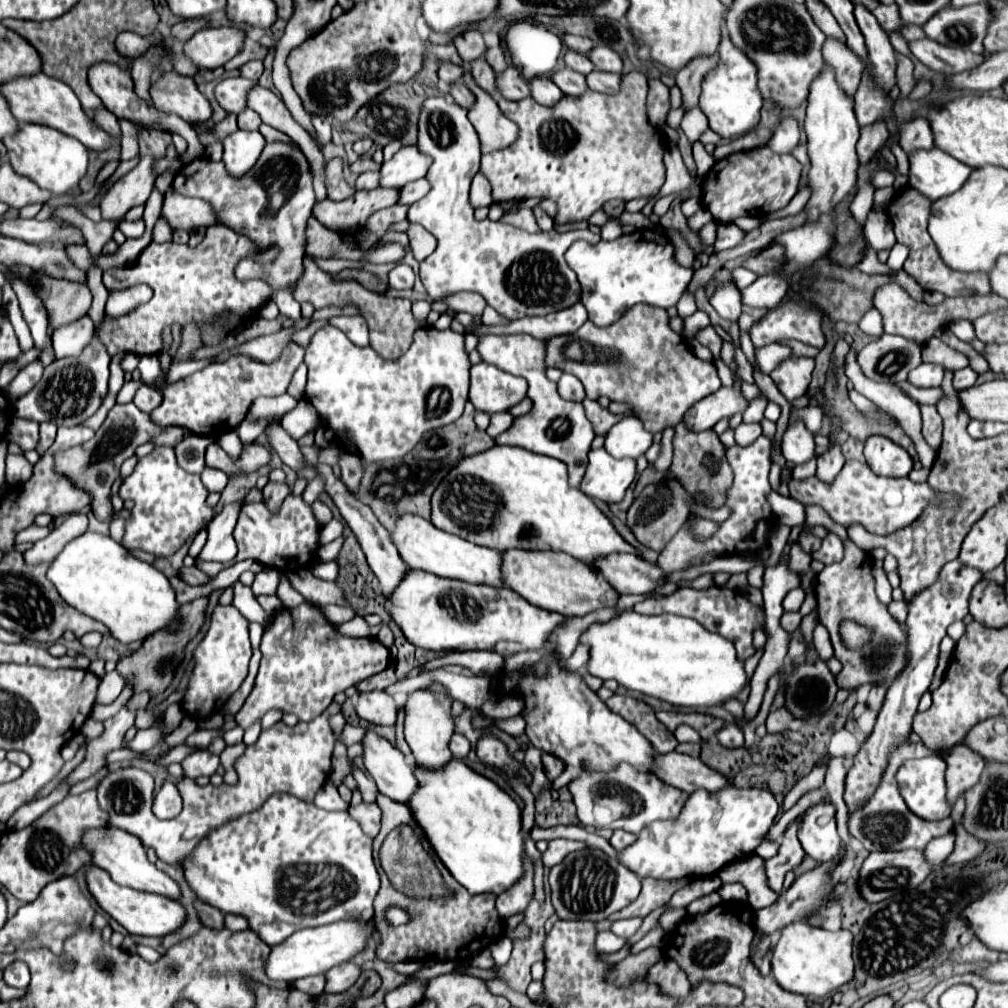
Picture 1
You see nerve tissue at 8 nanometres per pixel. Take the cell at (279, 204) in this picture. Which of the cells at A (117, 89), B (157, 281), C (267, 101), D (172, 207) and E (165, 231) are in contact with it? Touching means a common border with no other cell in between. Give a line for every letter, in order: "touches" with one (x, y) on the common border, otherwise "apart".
A: touches (193, 160)
B: touches (243, 256)
C: touches (309, 167)
D: touches (199, 199)
E: apart

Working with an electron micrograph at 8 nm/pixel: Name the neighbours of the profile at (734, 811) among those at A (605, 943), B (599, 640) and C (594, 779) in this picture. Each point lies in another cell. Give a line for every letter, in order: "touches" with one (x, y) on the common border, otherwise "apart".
A: apart
B: apart
C: touches (669, 818)

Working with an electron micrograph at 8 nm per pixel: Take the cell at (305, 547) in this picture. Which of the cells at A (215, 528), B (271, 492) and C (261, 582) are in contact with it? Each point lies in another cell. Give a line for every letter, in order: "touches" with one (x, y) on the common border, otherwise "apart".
A: touches (232, 533)
B: touches (277, 510)
C: touches (274, 567)

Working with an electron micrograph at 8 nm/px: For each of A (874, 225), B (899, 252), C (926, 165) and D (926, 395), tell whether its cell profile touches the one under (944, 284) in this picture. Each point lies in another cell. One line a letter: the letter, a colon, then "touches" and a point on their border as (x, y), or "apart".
A: touches (891, 223)
B: touches (908, 251)
C: touches (921, 192)
D: apart

